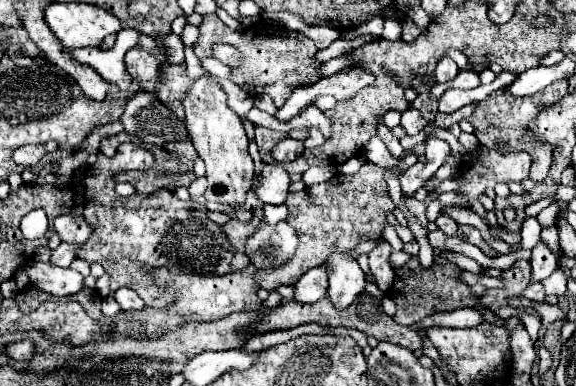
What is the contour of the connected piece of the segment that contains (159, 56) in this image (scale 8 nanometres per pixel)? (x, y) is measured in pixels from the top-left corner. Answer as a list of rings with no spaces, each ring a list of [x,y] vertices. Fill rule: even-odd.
[[[142,36],[140,44],[132,50],[126,52],[124,56],[126,70],[130,78],[134,78],[134,88],[136,90],[146,90],[156,94],[158,82],[166,78],[162,74],[164,66],[170,64],[168,60],[168,48],[166,46],[156,46],[150,36]]]

